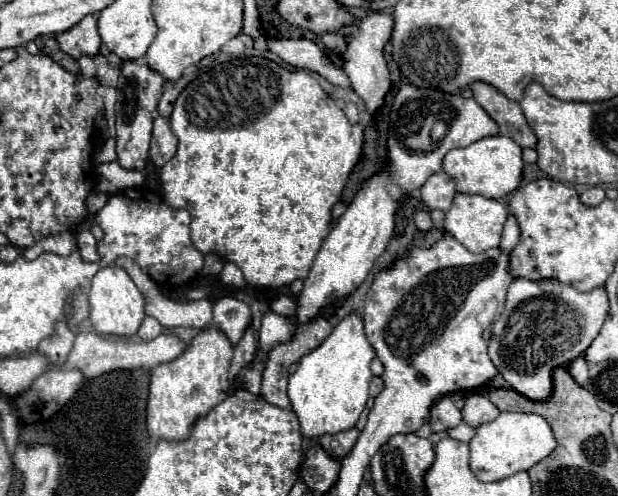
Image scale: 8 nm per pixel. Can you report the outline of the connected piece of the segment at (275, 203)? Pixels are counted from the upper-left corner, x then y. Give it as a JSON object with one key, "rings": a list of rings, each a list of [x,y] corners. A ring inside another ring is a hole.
{"rings":[[[233,58],[229,62],[217,64],[211,70],[203,70],[177,98],[171,114],[171,130],[179,138],[177,154],[161,170],[161,186],[165,202],[173,208],[185,208],[191,212],[191,240],[203,254],[215,252],[225,262],[233,262],[245,274],[245,280],[253,286],[287,286],[297,278],[307,278],[315,254],[319,252],[323,240],[331,232],[331,208],[341,200],[341,192],[347,184],[347,176],[359,164],[363,154],[363,132],[361,124],[351,124],[343,110],[333,102],[331,96],[319,86],[319,82],[305,70],[285,70],[267,58]]]}

